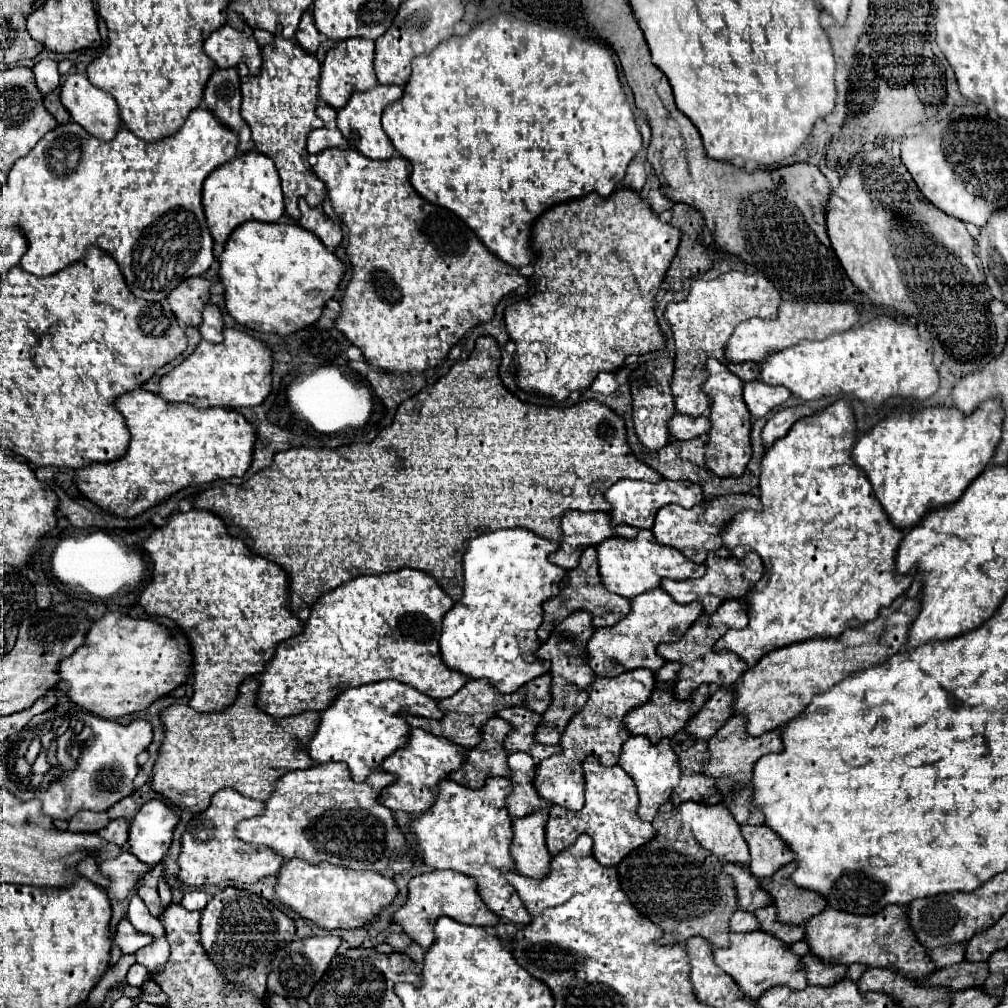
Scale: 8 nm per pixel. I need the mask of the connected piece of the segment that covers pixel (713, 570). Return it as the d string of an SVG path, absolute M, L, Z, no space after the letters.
M750 551L746 557L736 559L736 557L716 557L714 553L708 555L706 559L706 573L700 579L686 579L686 581L662 581L662 589L676 601L676 603L692 603L698 601L702 605L702 615L712 615L716 607L726 601L726 599L738 599L746 593L748 585L754 585L764 573L760 557Z

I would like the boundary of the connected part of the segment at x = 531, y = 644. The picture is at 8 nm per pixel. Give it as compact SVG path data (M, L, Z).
M498 529L492 533L478 535L466 541L462 555L464 569L464 589L460 601L442 617L440 633L440 653L444 663L470 679L486 679L498 693L514 693L518 687L530 679L544 675L550 669L548 661L538 661L534 651L538 649L536 629L542 623L542 603L558 595L558 583L564 577L564 569L550 563L548 555L558 549L556 541L546 541L536 537L526 529Z

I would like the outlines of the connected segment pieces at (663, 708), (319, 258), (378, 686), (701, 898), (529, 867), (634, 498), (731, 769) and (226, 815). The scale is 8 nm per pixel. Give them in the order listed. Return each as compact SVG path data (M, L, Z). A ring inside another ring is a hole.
M700 685L700 689L690 693L690 697L684 701L658 701L658 697L654 697L654 701L648 701L648 705L626 713L624 727L632 735L650 737L650 741L660 741L660 737L672 739L688 723L688 719L698 713L708 697L708 685Z
M242 223L230 233L218 263L226 311L234 321L260 333L278 335L290 335L318 321L324 303L336 295L344 275L342 261L318 237L300 225L286 223Z
M378 681L366 683L362 687L348 687L338 693L328 709L320 711L320 723L314 735L306 743L310 759L318 763L342 761L348 765L354 781L362 783L366 775L378 769L380 761L404 745L410 725L404 721L404 715L418 715L440 719L442 713L436 707L436 701L416 691L414 687L398 681Z
M670 803L658 809L652 821L656 837L634 849L616 865L620 887L634 909L664 929L658 943L678 943L680 939L686 941L688 937L700 935L714 947L726 947L730 935L728 919L738 909L732 879L722 873L722 863L698 845L686 827L682 829L676 813L678 809ZM670 919L674 927L668 927Z
M532 811L526 817L518 817L512 821L512 845L510 855L514 859L514 867L518 873L526 877L542 877L548 873L548 863L552 855L546 849L544 841L544 825L548 815L544 811Z
M620 479L610 489L606 489L604 499L610 503L610 523L626 523L640 529L650 529L654 523L654 515L660 507L668 503L682 505L690 509L692 505L698 505L702 501L702 489L700 485L694 485L690 481L670 481L662 479L660 483L646 483L646 481L632 481L632 479Z
M730 717L714 737L708 739L708 761L704 761L702 775L712 777L712 779L730 779L734 785L746 785L752 779L752 767L754 763L766 755L766 753L778 753L782 751L782 741L780 741L780 729L768 731L760 737L750 737L746 735L746 719L744 717Z
M222 789L214 793L210 799L210 807L198 815L194 815L186 831L182 833L182 849L178 855L178 881L182 885L218 885L218 883L230 883L230 885L244 885L244 883L254 883L260 877L266 875L276 875L282 857L274 853L268 847L252 847L234 835L234 827L238 821L262 815L262 803L248 799L240 795L234 789Z

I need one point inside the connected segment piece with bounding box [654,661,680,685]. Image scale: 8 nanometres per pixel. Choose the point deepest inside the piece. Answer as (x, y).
(667, 674)

